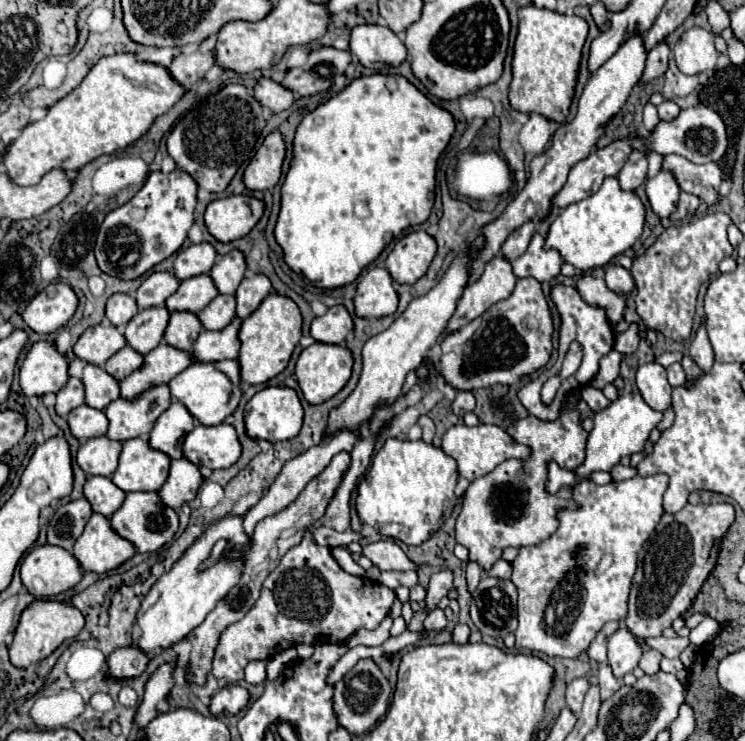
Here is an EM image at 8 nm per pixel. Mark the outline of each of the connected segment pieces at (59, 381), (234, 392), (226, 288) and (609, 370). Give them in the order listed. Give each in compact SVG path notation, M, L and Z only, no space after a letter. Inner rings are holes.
M35 342L21 364L19 384L25 396L59 392L69 380L67 360L51 342Z
M221 360L219 364L191 364L169 382L171 396L177 398L189 414L203 426L217 426L225 422L241 400L239 364L237 360Z
M231 250L229 254L217 258L209 276L219 290L219 294L233 294L245 276L247 264L245 256L239 250Z
M613 350L611 354L607 354L607 356L601 360L599 376L595 376L589 386L601 390L605 384L611 384L611 382L619 376L619 366L621 366L623 360L625 360L625 354L621 354L619 350Z

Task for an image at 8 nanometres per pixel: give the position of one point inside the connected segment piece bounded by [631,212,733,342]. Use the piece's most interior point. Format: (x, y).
(666, 294)

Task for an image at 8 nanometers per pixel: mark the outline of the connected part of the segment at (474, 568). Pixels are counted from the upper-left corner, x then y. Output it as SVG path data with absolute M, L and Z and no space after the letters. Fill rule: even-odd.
M473 560L467 562L467 584L469 584L469 592L473 592L477 588L479 580L481 580L481 570L483 568L477 562L473 562Z

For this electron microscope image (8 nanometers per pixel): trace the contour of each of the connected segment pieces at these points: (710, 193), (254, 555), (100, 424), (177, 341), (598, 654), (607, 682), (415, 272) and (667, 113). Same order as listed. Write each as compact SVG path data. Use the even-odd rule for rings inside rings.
M671 154L665 156L663 168L675 174L681 190L699 196L709 206L719 204L719 186L723 180L723 172L715 162L693 164L683 156Z
M349 452L335 454L331 458L329 466L307 484L307 488L297 496L295 502L291 502L279 514L275 514L271 518L265 518L257 524L255 534L253 534L251 552L245 558L245 570L243 570L241 582L235 588L231 588L231 592L215 606L215 610L211 610L207 614L205 622L199 624L193 630L195 638L193 638L191 658L189 658L189 670L193 674L193 682L205 684L205 676L211 672L211 656L215 652L215 640L219 640L219 632L223 632L223 628L227 628L227 624L233 624L235 620L241 620L245 616L245 612L251 610L251 604L255 604L255 600L259 598L259 590L261 590L261 584L267 578L267 574L277 568L279 560L285 556L285 552L289 548L299 544L299 540L303 538L303 532L325 514L325 508L331 502L331 498L335 496L335 490L337 490L341 478L343 478L343 474L347 472L349 464L351 464L351 454Z
M87 404L71 410L67 416L67 424L71 434L79 442L103 436L107 432L107 416L95 408L87 408Z
M173 312L165 330L165 342L177 350L191 350L201 332L199 318L189 312Z
M607 622L595 636L595 640L589 646L589 658L597 660L597 662L605 662L607 660L607 640L611 634L615 634L619 630L619 622Z
M603 664L599 670L599 686L601 686L601 700L609 700L621 686L615 680L615 676L611 676L611 668L607 664Z
M411 232L395 242L385 260L385 268L397 284L415 284L429 268L435 256L435 240L423 232Z
M665 100L661 106L657 106L657 110L659 110L659 118L665 122L671 122L679 116L679 106L675 102L669 102L669 100Z

